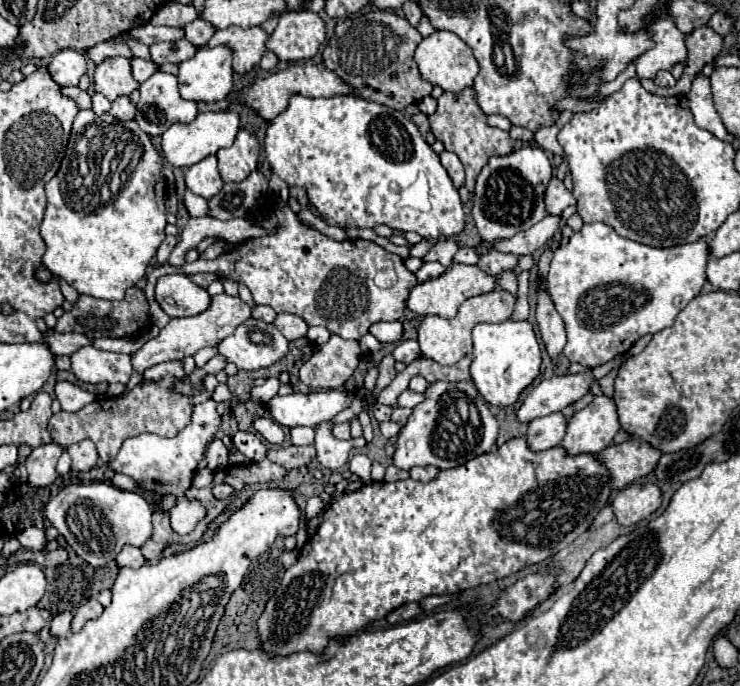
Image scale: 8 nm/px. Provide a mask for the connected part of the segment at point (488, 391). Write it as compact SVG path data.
M504 321L504 323L478 323L472 331L474 337L474 359L470 365L472 381L478 393L490 405L514 405L520 393L540 373L540 347L530 321Z

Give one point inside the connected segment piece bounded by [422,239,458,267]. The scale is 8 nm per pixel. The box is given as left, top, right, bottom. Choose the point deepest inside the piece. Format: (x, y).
(445, 252)

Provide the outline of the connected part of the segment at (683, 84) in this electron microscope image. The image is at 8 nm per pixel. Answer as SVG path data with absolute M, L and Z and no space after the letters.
M700 27L700 29L696 29L696 31L692 31L688 35L686 47L688 47L688 61L684 63L684 75L677 80L673 88L658 87L653 80L648 79L641 79L641 85L648 92L660 96L686 95L690 91L690 87L692 87L692 81L702 71L702 67L708 65L708 63L712 63L714 57L722 51L724 37L718 35L710 27Z

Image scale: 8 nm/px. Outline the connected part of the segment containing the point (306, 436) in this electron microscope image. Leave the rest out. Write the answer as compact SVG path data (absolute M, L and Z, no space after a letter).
M292 427L292 443L294 445L312 445L314 443L314 429L312 427Z

